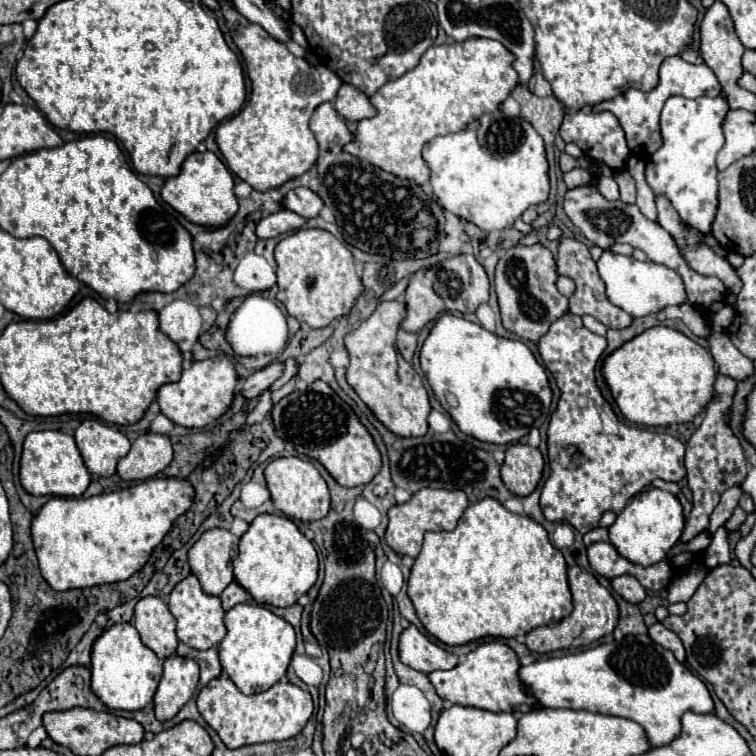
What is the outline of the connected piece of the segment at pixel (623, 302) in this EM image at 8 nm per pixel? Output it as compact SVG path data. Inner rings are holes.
M604 250L598 264L598 274L602 282L606 284L606 296L608 300L626 310L630 316L646 316L650 312L658 312L670 304L682 304L686 302L686 292L680 276L672 272L670 268L664 268L660 264L654 264L650 260L638 262L634 258L614 254L612 250Z

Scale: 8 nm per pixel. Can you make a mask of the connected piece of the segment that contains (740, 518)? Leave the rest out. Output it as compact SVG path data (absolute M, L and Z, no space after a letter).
M738 506L736 510L734 510L734 514L728 518L728 522L724 524L724 528L728 530L728 532L734 532L734 530L738 530L740 528L740 524L746 520L746 512Z

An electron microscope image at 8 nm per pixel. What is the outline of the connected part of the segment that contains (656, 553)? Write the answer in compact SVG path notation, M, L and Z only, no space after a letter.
M650 488L636 494L626 508L616 516L616 522L608 528L610 544L618 550L618 554L632 564L652 566L660 560L666 560L668 550L680 540L684 530L684 512L678 498L670 492Z

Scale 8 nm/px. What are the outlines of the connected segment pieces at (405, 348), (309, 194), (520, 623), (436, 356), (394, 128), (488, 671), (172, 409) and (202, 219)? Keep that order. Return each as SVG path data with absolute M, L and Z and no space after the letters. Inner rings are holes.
M398 328L396 346L398 346L398 350L400 350L402 358L404 358L406 362L410 362L410 360L412 360L412 354L414 354L414 350L416 350L416 334L414 334L414 332L406 332L406 330Z
M294 188L290 190L282 200L282 208L292 210L304 218L314 218L322 210L322 200L318 194L314 194L310 188Z
M494 498L470 504L452 532L424 534L424 546L410 570L408 598L426 632L448 646L484 636L524 636L572 612L562 552L550 544L538 522L508 512Z
M442 314L434 322L428 338L424 340L424 344L420 348L420 368L426 374L426 380L434 392L434 396L448 410L448 414L458 424L458 428L464 434L474 436L480 442L514 444L522 436L526 436L530 428L540 428L550 418L552 392L548 386L548 376L546 376L544 368L536 362L534 354L528 350L528 346L524 342L500 338L500 336L484 330L480 324L468 322L454 314ZM446 392L456 396L458 406L454 406L454 408L448 406Z
M466 40L466 42L454 42L454 44L442 44L442 46L430 46L424 56L420 58L418 66L404 76L386 82L372 98L372 106L376 108L374 118L358 120L358 128L354 132L352 142L344 146L344 152L370 162L372 166L378 166L398 178L412 180L416 184L428 182L428 166L422 158L422 148L428 140L432 140L438 134L450 134L466 128L476 116L482 116L484 112L498 110L500 102L510 96L514 86L518 84L518 74L512 68L512 54L496 40Z
M498 640L484 642L472 650L460 664L452 670L434 670L428 674L432 686L436 688L442 700L460 706L474 706L490 712L512 712L516 704L534 704L536 700L524 692L524 686L518 678L520 662L514 650Z
M214 356L208 360L192 362L188 370L182 370L178 382L162 384L156 392L156 402L160 404L160 412L170 418L174 424L186 428L202 428L216 418L220 418L232 404L234 386L238 382L238 374L232 362L226 356Z
M192 152L180 172L176 176L166 178L166 184L160 192L162 200L170 204L174 210L184 214L190 222L194 224L204 224L204 226L220 226L226 224L236 212L238 212L238 200L234 196L234 180L228 168L218 160L216 154L212 152Z

